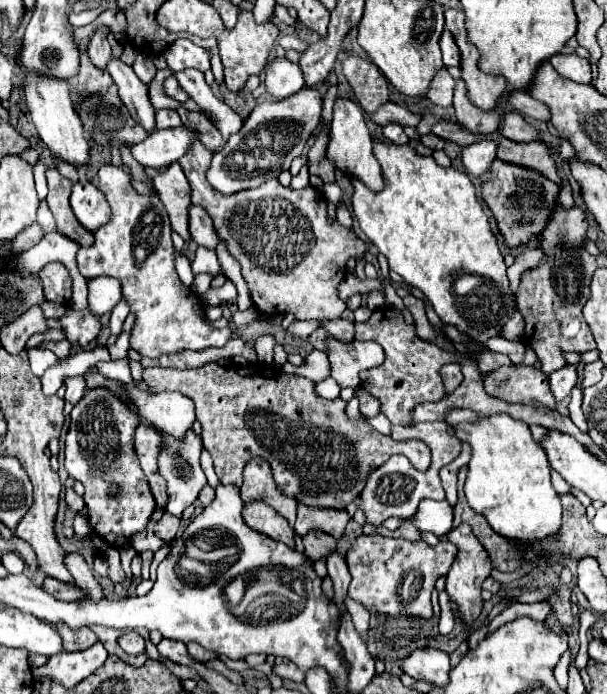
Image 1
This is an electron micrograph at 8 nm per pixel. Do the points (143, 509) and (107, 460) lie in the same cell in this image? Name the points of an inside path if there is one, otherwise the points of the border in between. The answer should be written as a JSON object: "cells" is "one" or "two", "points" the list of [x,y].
{"cells":"one","points":[[142,503]]}

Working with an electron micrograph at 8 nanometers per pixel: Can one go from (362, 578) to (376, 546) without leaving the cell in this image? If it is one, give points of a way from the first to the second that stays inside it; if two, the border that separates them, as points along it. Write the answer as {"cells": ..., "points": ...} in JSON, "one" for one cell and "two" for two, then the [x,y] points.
{"cells":"one","points":[[372,573]]}

